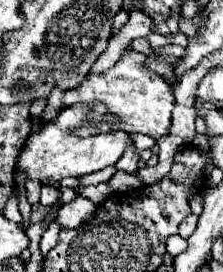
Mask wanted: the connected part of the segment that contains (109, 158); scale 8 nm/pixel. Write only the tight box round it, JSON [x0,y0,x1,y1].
[17,103,131,185]

